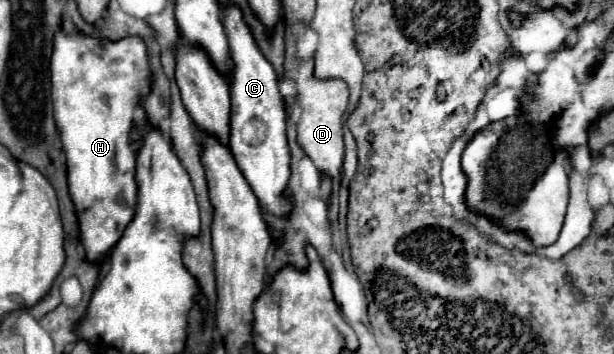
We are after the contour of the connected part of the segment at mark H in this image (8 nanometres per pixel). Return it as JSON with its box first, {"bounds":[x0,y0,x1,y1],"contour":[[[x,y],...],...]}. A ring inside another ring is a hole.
{"bounds":[51,29,153,261],"contour":[[[63,29],[55,35],[51,57],[51,99],[55,125],[69,171],[69,193],[77,209],[81,241],[89,261],[103,261],[135,215],[133,113],[151,93],[153,71],[141,37],[121,41],[89,39]]]}

